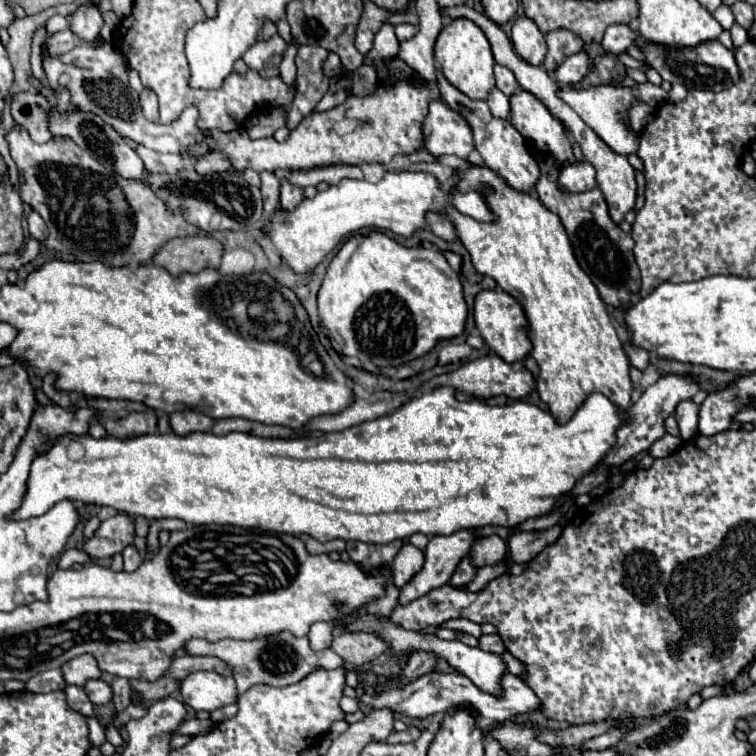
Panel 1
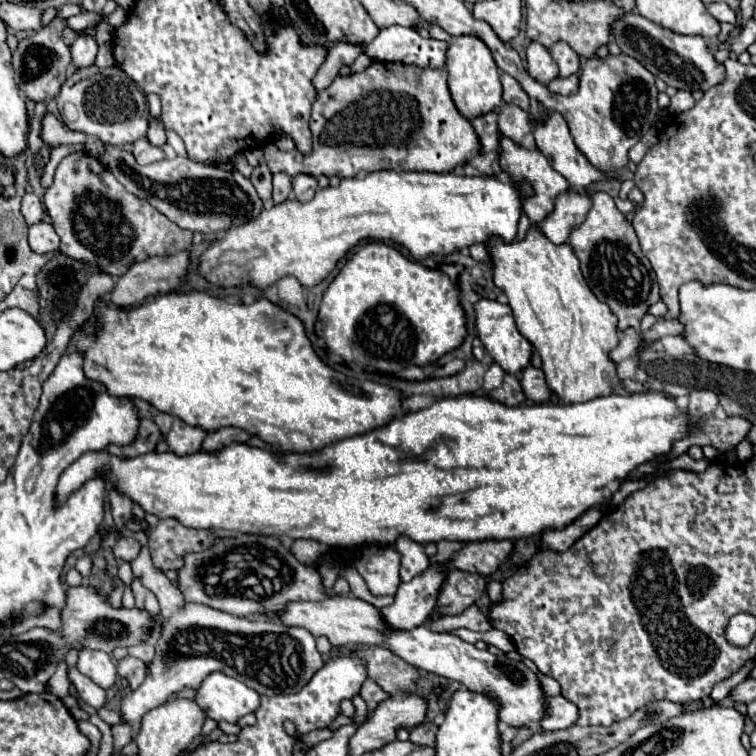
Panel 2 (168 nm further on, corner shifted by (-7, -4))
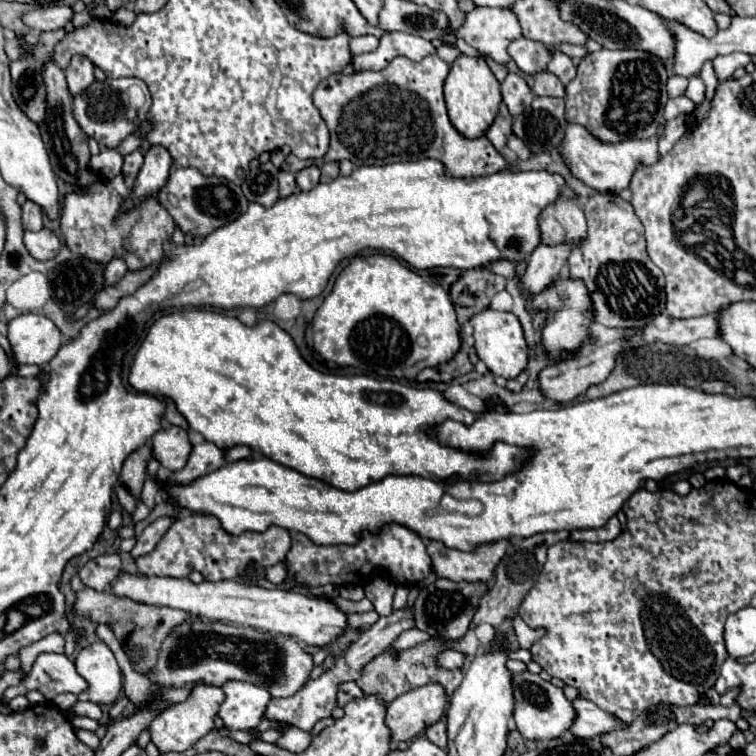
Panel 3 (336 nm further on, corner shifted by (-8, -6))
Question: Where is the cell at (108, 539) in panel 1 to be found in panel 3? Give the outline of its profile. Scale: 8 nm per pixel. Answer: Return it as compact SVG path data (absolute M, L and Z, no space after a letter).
M165 516L165 518L157 518L153 524L149 524L149 526L143 530L143 534L137 538L135 548L131 550L133 558L149 554L149 552L157 546L157 542L163 538L163 534L171 528L173 522L175 522L175 518L167 518L167 516Z

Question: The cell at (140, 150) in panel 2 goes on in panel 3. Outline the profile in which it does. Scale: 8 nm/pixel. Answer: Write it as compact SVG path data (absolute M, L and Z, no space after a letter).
M135 150L135 152L131 152L131 154L125 156L123 172L121 174L123 174L123 178L125 178L127 184L131 184L135 180L135 176L141 170L141 166L143 166L143 152L141 150Z

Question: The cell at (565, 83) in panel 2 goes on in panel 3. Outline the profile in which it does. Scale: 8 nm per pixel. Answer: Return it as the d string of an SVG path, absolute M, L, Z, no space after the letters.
M537 96L531 110L513 120L513 134L527 144L531 154L539 154L561 146L565 126L563 98Z

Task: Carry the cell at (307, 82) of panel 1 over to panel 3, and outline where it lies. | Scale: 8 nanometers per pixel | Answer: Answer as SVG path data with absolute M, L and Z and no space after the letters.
M357 36L357 38L351 38L349 46L351 46L351 54L357 56L359 52L375 50L379 46L379 38L375 38L375 36Z

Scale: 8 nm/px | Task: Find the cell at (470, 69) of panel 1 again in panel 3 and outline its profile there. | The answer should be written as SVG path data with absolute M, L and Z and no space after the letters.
M459 56L451 64L451 72L445 80L445 102L447 102L447 114L455 130L465 138L479 138L487 132L491 122L495 120L501 104L501 92L499 82L493 76L491 68L481 58L469 58Z

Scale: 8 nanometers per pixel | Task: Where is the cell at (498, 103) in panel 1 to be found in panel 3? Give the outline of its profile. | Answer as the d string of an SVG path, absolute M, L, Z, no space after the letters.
M511 134L509 136L509 142L507 142L507 146L519 156L519 160L527 160L529 156L531 156L531 152L527 150L527 146L525 146L525 142L523 140L519 140L515 134Z

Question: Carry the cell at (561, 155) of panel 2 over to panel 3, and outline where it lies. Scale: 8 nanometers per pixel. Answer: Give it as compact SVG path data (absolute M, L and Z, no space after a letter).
M567 124L565 138L561 144L561 154L567 160L571 172L583 180L587 186L603 192L603 194L619 194L625 190L631 182L631 176L635 170L643 166L653 166L659 162L659 150L657 150L657 138L645 138L645 140L623 140L623 142L603 142L595 138L585 126L579 124Z

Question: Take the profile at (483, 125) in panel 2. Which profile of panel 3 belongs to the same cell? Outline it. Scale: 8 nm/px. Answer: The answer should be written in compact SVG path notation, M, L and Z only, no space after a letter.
M501 104L501 108L499 108L499 116L495 118L495 122L491 124L491 128L489 128L487 134L485 134L497 150L503 150L503 148L505 148L507 138L511 136L511 122L513 122L513 116L509 114L507 106Z

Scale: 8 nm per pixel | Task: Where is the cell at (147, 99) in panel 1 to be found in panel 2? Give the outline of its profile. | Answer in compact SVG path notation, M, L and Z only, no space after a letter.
M150 118L150 128L148 128L148 140L156 146L166 144L166 132L164 132L164 122L162 118Z

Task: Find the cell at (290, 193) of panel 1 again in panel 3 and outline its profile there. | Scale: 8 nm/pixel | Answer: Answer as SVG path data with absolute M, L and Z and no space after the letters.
M309 166L309 168L303 168L299 170L299 174L295 174L297 178L297 184L301 190L313 190L317 184L319 184L319 168L317 166Z

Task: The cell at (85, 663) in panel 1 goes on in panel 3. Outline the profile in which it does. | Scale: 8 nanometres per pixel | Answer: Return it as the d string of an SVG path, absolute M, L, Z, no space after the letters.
M93 642L77 652L77 672L87 680L87 690L79 694L81 700L95 704L113 704L121 694L123 676L113 652L103 642Z

